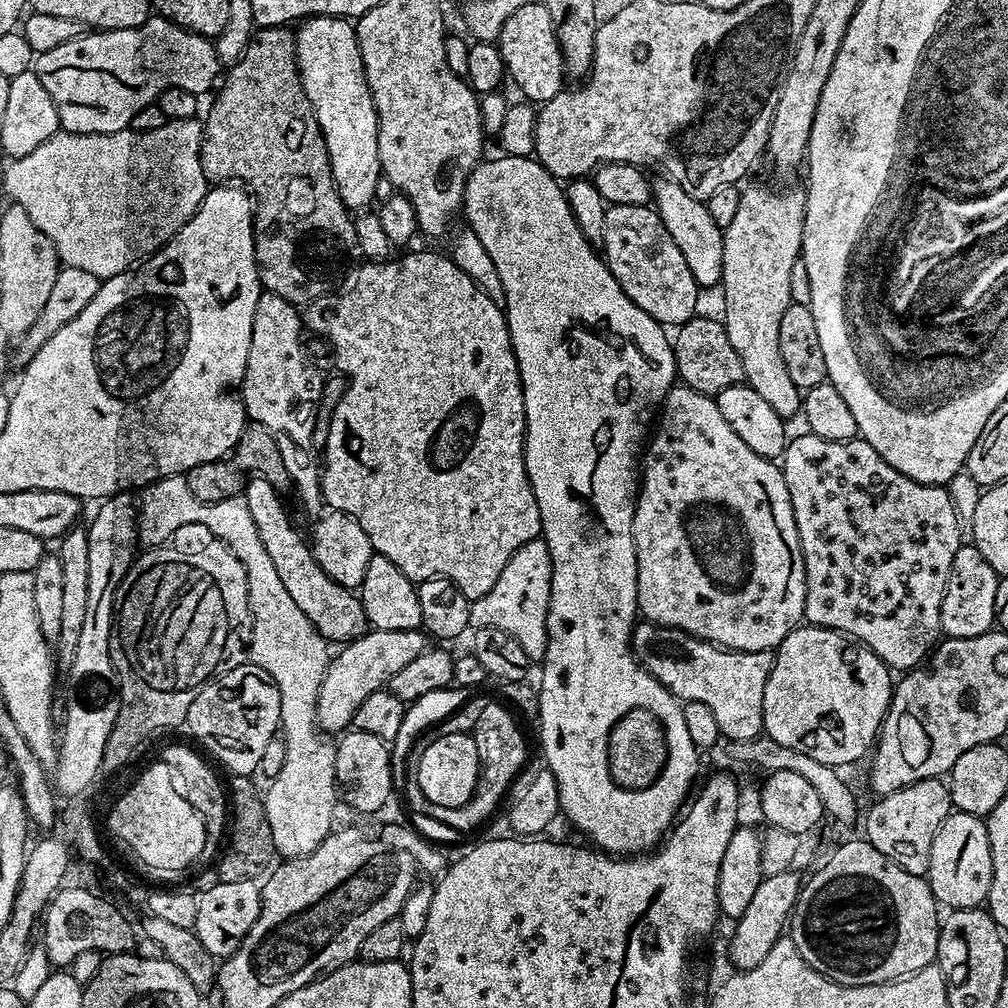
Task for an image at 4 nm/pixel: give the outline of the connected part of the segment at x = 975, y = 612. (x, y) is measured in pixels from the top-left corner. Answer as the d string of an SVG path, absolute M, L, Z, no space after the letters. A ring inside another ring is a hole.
M961 546L958 554L954 554L954 562L950 566L950 578L946 582L946 594L942 598L940 611L940 631L945 637L974 638L993 627L996 618L996 595L1001 577L982 558L975 546Z

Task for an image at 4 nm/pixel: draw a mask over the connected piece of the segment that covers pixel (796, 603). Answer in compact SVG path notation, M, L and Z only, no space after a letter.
M673 386L663 402L659 420L660 429L653 440L651 437L646 448L648 457L645 460L643 457L642 460L642 479L638 484L636 509L632 519L632 537L636 547L636 606L639 615L649 624L677 628L686 634L697 636L699 640L709 640L722 648L731 648L733 652L772 652L780 647L786 634L790 634L804 620L806 598L806 574L800 535L794 522L790 490L786 490L781 465L767 456L754 454L754 450L750 450L750 446L746 446L746 442L742 442L742 438L738 438L738 434L730 430L730 422L722 418L722 410L718 410L715 399L693 388Z

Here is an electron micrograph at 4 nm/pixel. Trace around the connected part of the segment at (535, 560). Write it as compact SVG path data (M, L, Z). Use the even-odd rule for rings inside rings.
M537 538L518 546L498 574L498 582L490 586L490 590L482 598L472 601L470 625L473 629L493 628L506 630L526 650L529 661L543 661L548 649L548 607L550 606L550 590L552 589L552 559L548 544Z

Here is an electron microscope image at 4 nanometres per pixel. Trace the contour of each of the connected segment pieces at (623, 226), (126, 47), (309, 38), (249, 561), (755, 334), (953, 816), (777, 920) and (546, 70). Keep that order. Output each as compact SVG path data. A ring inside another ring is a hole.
M607 205L602 247L602 259L624 295L646 310L650 318L665 326L679 326L695 316L695 298L701 287L694 282L676 237L666 230L655 207Z
M156 14L142 26L134 26L130 30L85 31L84 35L70 42L62 42L62 46L55 50L39 53L34 60L34 71L38 82L42 82L50 98L54 98L63 131L74 134L123 132L131 125L134 114L147 104L157 103L167 88L181 88L197 94L211 93L221 75L220 56L212 44L215 43L209 37L186 30Z
M309 16L295 29L295 34L300 81L324 135L340 200L352 214L371 209L368 207L376 196L376 187L382 184L378 158L380 127L353 21L343 16Z
M183 475L167 476L165 480L157 480L143 489L138 496L138 540L144 546L160 546L171 532L184 528L187 524L205 524L219 543L229 549L244 564L248 579L248 610L250 613L250 660L257 664L278 686L280 695L280 727L286 746L286 762L282 762L282 770L271 777L272 784L263 793L266 818L270 822L270 834L274 838L277 853L284 858L306 856L309 852L318 850L318 846L333 831L332 815L338 804L338 785L336 782L336 745L333 737L323 731L316 721L316 703L319 691L322 690L322 678L326 678L328 661L330 659L330 644L318 632L310 620L298 610L297 603L290 598L280 578L277 567L270 560L266 546L259 538L250 509L243 495L231 496L222 502L203 504L190 494L190 486Z
M744 188L740 194L738 202L738 212L734 215L734 220L724 228L724 257L722 258L722 278L720 284L723 285L726 294L726 316L723 322L726 334L730 338L730 346L734 346L734 351L738 358L742 358L742 370L744 379L748 387L758 390L758 395L764 399L767 404L774 406L776 413L785 418L791 418L792 415L799 413L802 408L801 389L794 386L790 373L786 371L786 365L782 363L782 354L778 347L778 322L782 322L782 314L792 304L792 295L790 294L790 273L794 270L794 262L801 259L802 238L804 237L804 192L788 188L785 192L775 192L772 188Z
M955 810L948 813L942 826L938 826L938 834L934 834L934 846L930 846L930 866L926 879L937 905L944 907L945 904L945 909L980 908L987 901L990 886L994 882L994 857L990 850L988 825L981 817Z
M788 869L782 874L765 877L759 884L753 900L746 906L745 913L735 921L734 934L726 950L726 956L733 962L737 971L748 971L758 966L785 931L802 887L802 878L795 872Z
M530 2L514 10L514 14L510 14L510 18L506 18L502 26L498 47L507 75L520 87L520 92L524 95L521 97L525 101L549 100L565 87L566 73L562 50L556 37L556 27L550 18L550 10L546 10L543 2Z

